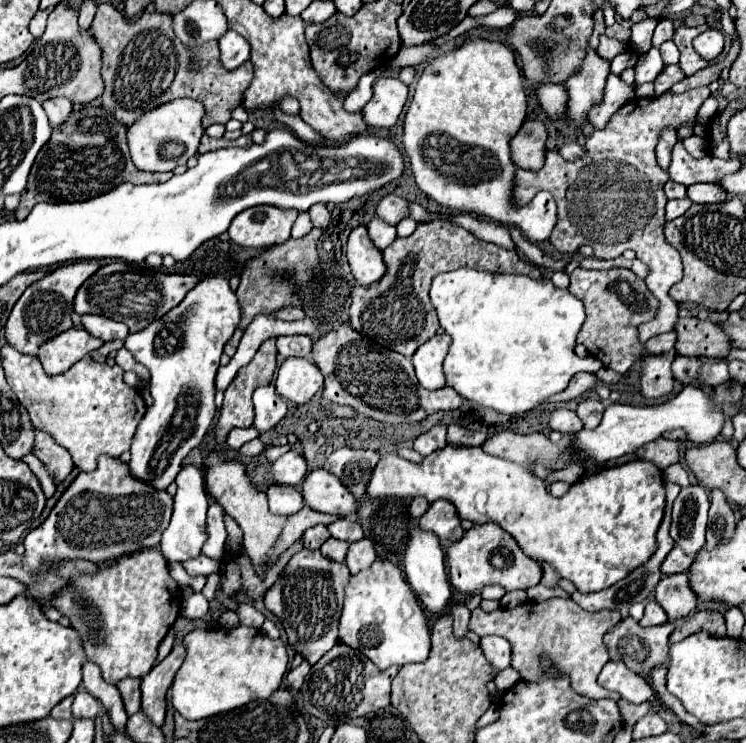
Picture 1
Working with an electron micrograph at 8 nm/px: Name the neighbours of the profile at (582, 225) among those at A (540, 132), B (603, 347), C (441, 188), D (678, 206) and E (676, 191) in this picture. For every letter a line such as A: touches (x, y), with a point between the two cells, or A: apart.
A: touches (532, 169)
B: touches (655, 316)
C: touches (532, 199)
D: touches (664, 211)
E: touches (664, 191)

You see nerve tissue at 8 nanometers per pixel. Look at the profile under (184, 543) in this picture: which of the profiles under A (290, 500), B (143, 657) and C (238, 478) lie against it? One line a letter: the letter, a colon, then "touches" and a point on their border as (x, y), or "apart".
A: apart
B: touches (162, 555)
C: touches (205, 486)

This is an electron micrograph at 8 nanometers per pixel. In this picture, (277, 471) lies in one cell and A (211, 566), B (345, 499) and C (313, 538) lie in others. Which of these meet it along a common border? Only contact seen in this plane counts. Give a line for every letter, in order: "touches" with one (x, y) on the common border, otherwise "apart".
A: apart
B: touches (305, 477)
C: apart

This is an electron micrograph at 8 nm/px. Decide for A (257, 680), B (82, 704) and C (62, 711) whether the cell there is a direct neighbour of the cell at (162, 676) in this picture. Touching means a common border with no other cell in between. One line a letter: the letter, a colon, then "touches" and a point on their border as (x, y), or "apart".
A: touches (180, 665)
B: apart
C: apart

